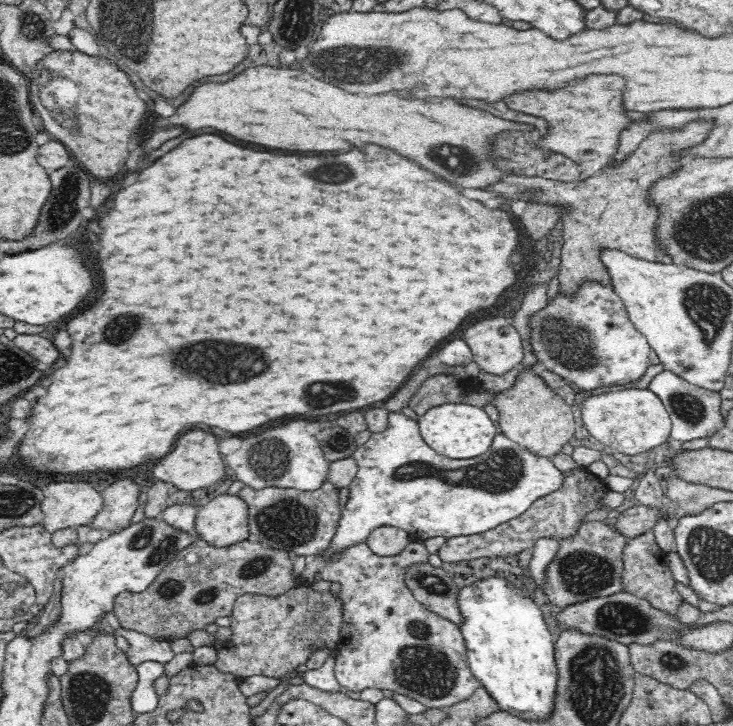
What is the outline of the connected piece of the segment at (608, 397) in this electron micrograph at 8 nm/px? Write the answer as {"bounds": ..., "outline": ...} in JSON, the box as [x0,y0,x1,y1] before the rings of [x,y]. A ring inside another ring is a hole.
{"bounds":[581,388,671,456],"outline":[[[630,388],[630,390],[618,390],[592,395],[581,405],[581,417],[589,434],[600,442],[609,446],[613,453],[622,453],[626,456],[634,456],[650,448],[664,445],[671,435],[671,418],[665,409],[661,398],[649,389]]]}

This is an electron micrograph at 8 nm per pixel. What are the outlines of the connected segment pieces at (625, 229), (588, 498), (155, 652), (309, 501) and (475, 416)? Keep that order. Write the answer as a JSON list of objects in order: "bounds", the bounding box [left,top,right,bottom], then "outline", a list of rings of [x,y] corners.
[{"bounds":[530,119,714,299],"outline":[[[694,119],[680,129],[660,129],[650,133],[624,160],[604,166],[588,180],[564,183],[530,178],[534,200],[571,206],[561,218],[564,245],[557,272],[560,281],[558,292],[571,299],[582,285],[591,282],[610,287],[613,291],[612,277],[601,259],[604,250],[618,250],[650,262],[669,262],[673,259],[657,238],[657,220],[661,217],[661,208],[651,200],[649,190],[658,180],[678,174],[679,168],[687,160],[685,154],[704,144],[714,126],[714,119]]]},{"bounds":[436,468,609,564],"outline":[[[584,468],[565,472],[564,475],[565,481],[560,490],[537,498],[525,513],[480,534],[446,539],[444,546],[436,552],[436,555],[442,561],[452,564],[472,558],[482,561],[486,556],[495,558],[516,555],[527,548],[533,548],[539,538],[561,540],[576,534],[585,516],[600,507],[599,503],[609,488],[603,480]]]},{"bounds":[112,628,176,667],"outline":[[[121,628],[113,630],[112,635],[124,637],[128,641],[129,649],[125,652],[134,667],[147,661],[157,661],[168,664],[176,656],[168,641],[158,641],[150,636]]]},{"bounds":[237,481,343,556],"outline":[[[326,481],[320,489],[307,493],[296,489],[266,487],[254,490],[244,487],[237,493],[246,502],[246,524],[252,540],[263,547],[296,552],[300,556],[312,556],[322,552],[336,532],[343,507],[338,499],[339,489]]]},{"bounds":[417,402,496,459],"outline":[[[456,402],[435,406],[417,418],[419,431],[428,446],[438,454],[451,459],[476,458],[488,452],[489,446],[496,436],[494,420],[478,406]]]}]

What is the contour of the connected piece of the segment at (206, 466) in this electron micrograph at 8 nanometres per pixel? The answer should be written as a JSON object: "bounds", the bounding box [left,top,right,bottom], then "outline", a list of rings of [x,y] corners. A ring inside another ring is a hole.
{"bounds":[153,430,226,492],"outline":[[[192,430],[192,432],[184,434],[182,438],[178,438],[174,450],[153,466],[153,476],[164,482],[173,483],[180,490],[190,492],[216,484],[224,476],[224,470],[226,470],[220,446],[218,446],[219,441],[216,440],[214,434],[208,434],[204,430]]]}

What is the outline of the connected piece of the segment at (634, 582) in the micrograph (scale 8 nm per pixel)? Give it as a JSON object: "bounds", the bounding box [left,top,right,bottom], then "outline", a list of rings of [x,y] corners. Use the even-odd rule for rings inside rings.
{"bounds":[621,530,683,615],"outline":[[[652,530],[628,541],[623,550],[623,561],[624,570],[621,577],[624,591],[637,595],[638,598],[650,600],[654,607],[666,611],[666,613],[677,615],[677,610],[683,603],[683,599],[674,586],[675,578],[668,566],[666,553],[654,541]]]}

